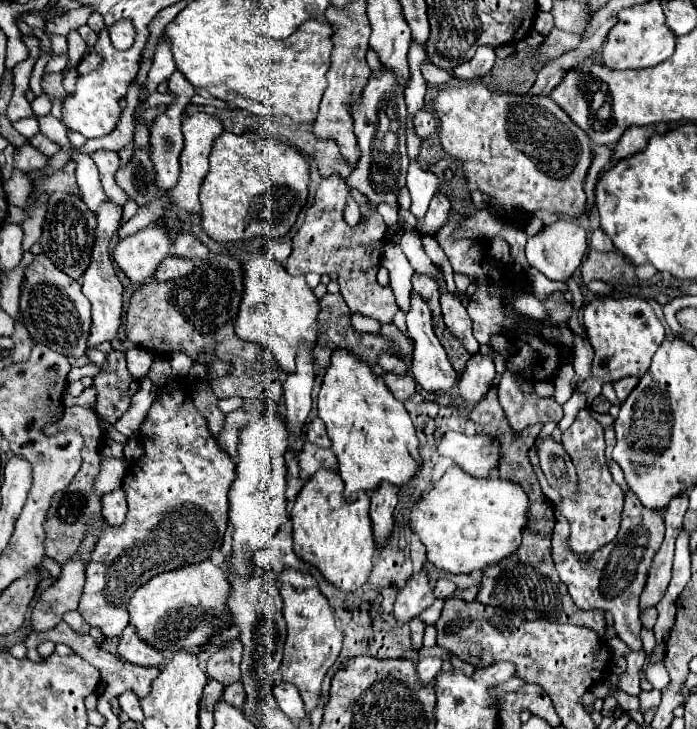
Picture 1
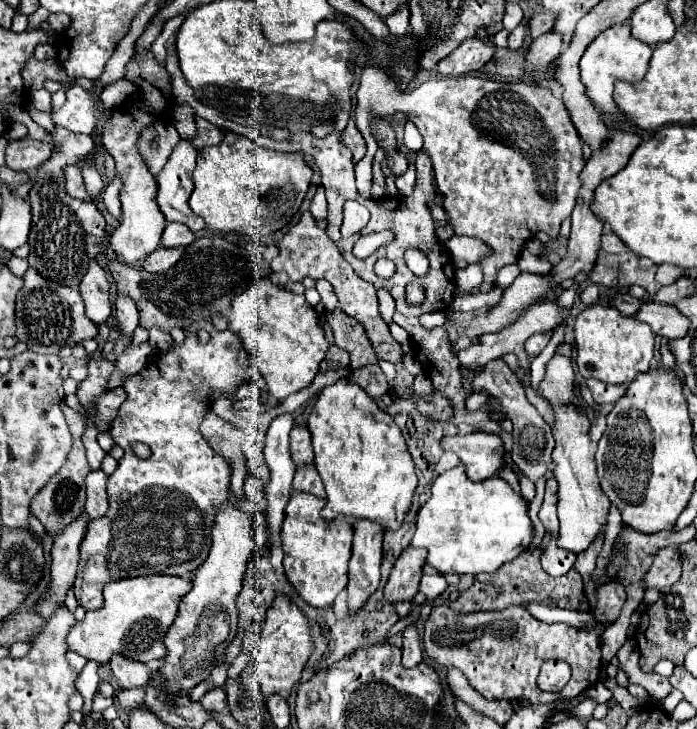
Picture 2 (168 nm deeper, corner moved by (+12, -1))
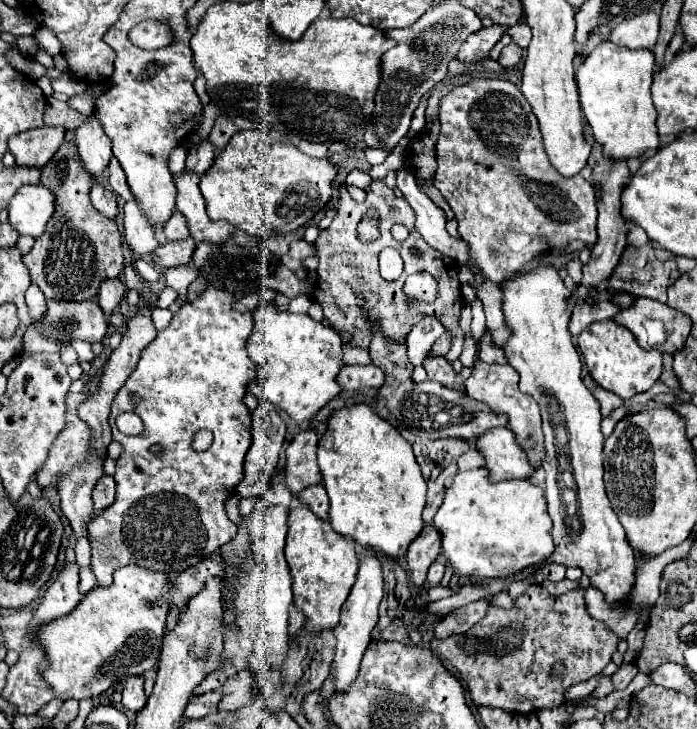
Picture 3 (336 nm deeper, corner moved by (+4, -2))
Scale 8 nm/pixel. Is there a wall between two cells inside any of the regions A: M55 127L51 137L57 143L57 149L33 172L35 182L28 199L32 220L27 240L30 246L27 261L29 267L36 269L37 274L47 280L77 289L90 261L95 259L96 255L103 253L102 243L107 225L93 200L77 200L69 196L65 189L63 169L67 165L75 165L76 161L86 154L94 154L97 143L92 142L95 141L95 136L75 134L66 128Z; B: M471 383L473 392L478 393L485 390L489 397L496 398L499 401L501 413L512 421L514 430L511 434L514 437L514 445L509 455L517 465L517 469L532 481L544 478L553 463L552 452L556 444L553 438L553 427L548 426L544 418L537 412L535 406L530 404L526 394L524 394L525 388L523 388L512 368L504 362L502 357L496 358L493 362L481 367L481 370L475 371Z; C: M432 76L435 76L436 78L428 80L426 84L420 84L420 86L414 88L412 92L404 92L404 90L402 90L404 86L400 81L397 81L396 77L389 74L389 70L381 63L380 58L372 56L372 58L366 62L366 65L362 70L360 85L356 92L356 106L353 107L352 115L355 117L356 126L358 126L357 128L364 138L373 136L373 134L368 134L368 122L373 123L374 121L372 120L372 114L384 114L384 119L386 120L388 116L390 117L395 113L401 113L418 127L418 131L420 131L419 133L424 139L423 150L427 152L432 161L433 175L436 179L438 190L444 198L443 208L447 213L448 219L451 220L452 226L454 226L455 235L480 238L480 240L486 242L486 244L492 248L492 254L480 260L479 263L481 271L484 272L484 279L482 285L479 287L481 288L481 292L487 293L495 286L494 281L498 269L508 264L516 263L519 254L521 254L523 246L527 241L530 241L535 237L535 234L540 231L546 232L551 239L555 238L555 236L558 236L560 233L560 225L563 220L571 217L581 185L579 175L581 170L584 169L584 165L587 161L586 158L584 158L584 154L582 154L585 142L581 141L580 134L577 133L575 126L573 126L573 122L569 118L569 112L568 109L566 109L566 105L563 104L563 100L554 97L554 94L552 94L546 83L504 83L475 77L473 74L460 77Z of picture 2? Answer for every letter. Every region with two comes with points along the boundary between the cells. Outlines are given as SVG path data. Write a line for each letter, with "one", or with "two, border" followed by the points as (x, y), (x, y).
A: one
B: one
C: one

